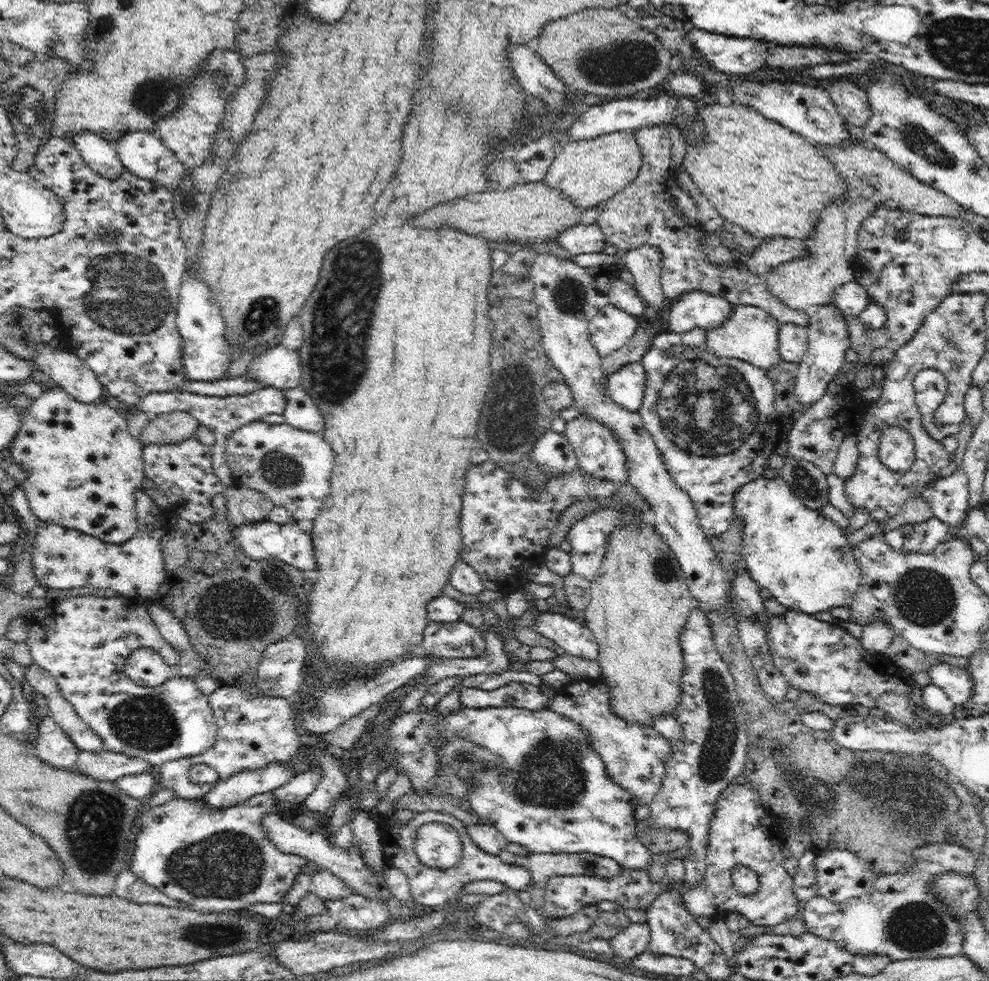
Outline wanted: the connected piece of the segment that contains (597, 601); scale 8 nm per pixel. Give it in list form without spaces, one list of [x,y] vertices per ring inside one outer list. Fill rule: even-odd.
[[[617,505],[621,522],[607,538],[606,554],[599,572],[591,582],[591,602],[585,610],[586,626],[598,641],[601,680],[612,692],[611,708],[626,721],[640,725],[652,724],[657,714],[673,714],[680,704],[680,681],[684,672],[680,634],[695,601],[689,592],[681,565],[654,525],[645,523],[638,509]]]

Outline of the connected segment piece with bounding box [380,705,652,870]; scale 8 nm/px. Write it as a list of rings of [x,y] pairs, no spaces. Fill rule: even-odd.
[[[438,705],[434,710],[412,710],[412,712],[406,712],[406,714],[400,714],[396,718],[392,719],[392,724],[386,726],[388,729],[388,742],[380,754],[380,761],[382,761],[382,768],[385,769],[388,765],[394,765],[398,776],[404,770],[407,772],[412,784],[413,790],[422,790],[425,792],[434,792],[438,795],[442,795],[442,792],[437,790],[435,786],[435,778],[437,777],[436,771],[439,769],[439,750],[444,741],[447,741],[448,737],[452,735],[460,735],[460,737],[470,737],[474,743],[486,749],[492,751],[496,756],[502,759],[502,766],[496,766],[496,768],[490,768],[490,770],[482,770],[472,782],[470,782],[470,788],[468,788],[468,796],[466,798],[456,798],[456,801],[460,801],[460,805],[472,813],[476,813],[476,816],[480,817],[480,822],[489,825],[496,826],[496,829],[501,832],[506,842],[517,842],[518,844],[525,846],[530,853],[552,853],[558,854],[561,852],[569,853],[581,853],[590,852],[592,854],[599,854],[600,856],[607,856],[613,858],[620,864],[620,866],[626,869],[646,869],[648,870],[651,865],[651,852],[640,841],[637,824],[639,821],[634,819],[634,811],[640,806],[636,797],[632,796],[627,790],[624,790],[621,786],[618,786],[615,782],[612,782],[610,776],[608,776],[606,765],[602,762],[602,759],[597,755],[597,752],[591,747],[591,742],[587,740],[587,736],[583,733],[580,725],[574,722],[571,718],[558,714],[550,708],[534,711],[526,710],[525,708],[508,707],[503,705],[492,705],[489,708],[466,708],[462,705],[462,709],[455,713],[442,716],[437,711]],[[431,738],[437,740],[436,745],[430,742]]]

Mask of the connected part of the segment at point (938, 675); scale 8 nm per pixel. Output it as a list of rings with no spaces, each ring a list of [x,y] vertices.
[[[938,662],[928,671],[931,683],[944,689],[956,709],[966,707],[971,702],[972,673],[967,667],[960,668],[957,664]]]

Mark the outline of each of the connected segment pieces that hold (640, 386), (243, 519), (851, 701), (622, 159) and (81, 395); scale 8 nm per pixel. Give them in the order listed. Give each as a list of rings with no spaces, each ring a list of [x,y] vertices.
[[[632,362],[608,376],[606,389],[617,405],[638,413],[644,398],[645,378],[642,362]]]
[[[232,484],[223,493],[226,497],[227,515],[236,527],[244,523],[266,521],[275,505],[264,493],[247,486]]]
[[[787,609],[783,615],[769,614],[767,638],[772,661],[788,685],[816,696],[829,706],[874,708],[882,694],[896,693],[910,698],[920,688],[912,679],[912,671],[890,666],[888,658],[882,658],[882,665],[877,667],[876,654],[869,653],[860,639],[837,622],[829,624],[811,614]]]
[[[633,131],[603,134],[593,140],[571,141],[560,149],[543,181],[571,198],[578,209],[594,209],[628,186],[642,166],[642,150]]]
[[[44,342],[43,345],[37,346],[37,352],[31,360],[33,368],[48,374],[54,385],[61,386],[62,390],[78,402],[102,401],[102,383],[74,351],[58,351]]]

